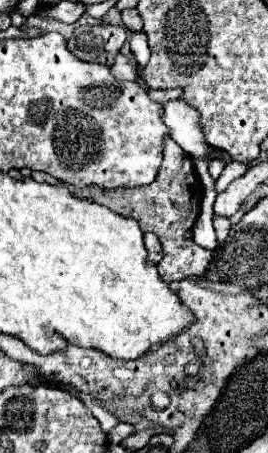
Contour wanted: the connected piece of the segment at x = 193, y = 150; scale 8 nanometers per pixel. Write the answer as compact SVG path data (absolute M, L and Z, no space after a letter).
M171 100L163 106L163 122L171 128L171 138L191 156L199 156L211 162L205 136L201 134L201 124L197 122L199 114L191 106L185 106L181 100Z

